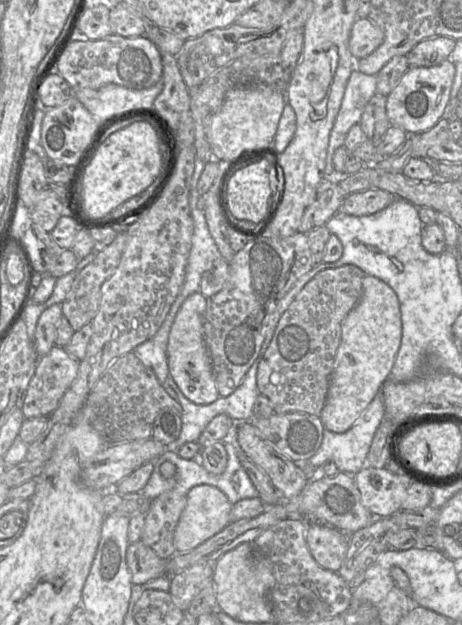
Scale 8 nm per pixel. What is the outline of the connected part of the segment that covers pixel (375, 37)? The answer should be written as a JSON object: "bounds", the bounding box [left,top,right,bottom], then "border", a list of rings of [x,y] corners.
{"bounds":[348,17,384,60],"border":[[[368,17],[356,18],[352,24],[348,49],[355,60],[371,54],[384,40],[383,30]]]}

